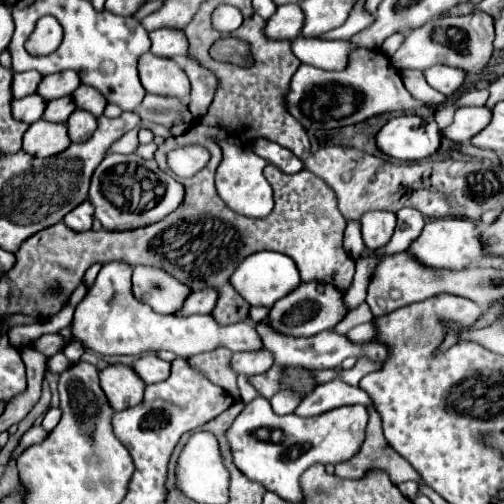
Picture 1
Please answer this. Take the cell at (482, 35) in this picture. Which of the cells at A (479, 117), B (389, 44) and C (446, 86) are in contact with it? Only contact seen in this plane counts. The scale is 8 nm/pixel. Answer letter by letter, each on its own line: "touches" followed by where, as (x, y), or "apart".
A: apart
B: touches (399, 46)
C: touches (448, 66)

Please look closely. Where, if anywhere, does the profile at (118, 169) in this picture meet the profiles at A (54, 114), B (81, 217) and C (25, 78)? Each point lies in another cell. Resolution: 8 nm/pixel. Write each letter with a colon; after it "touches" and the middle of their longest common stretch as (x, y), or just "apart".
A: apart
B: touches (93, 208)
C: apart

